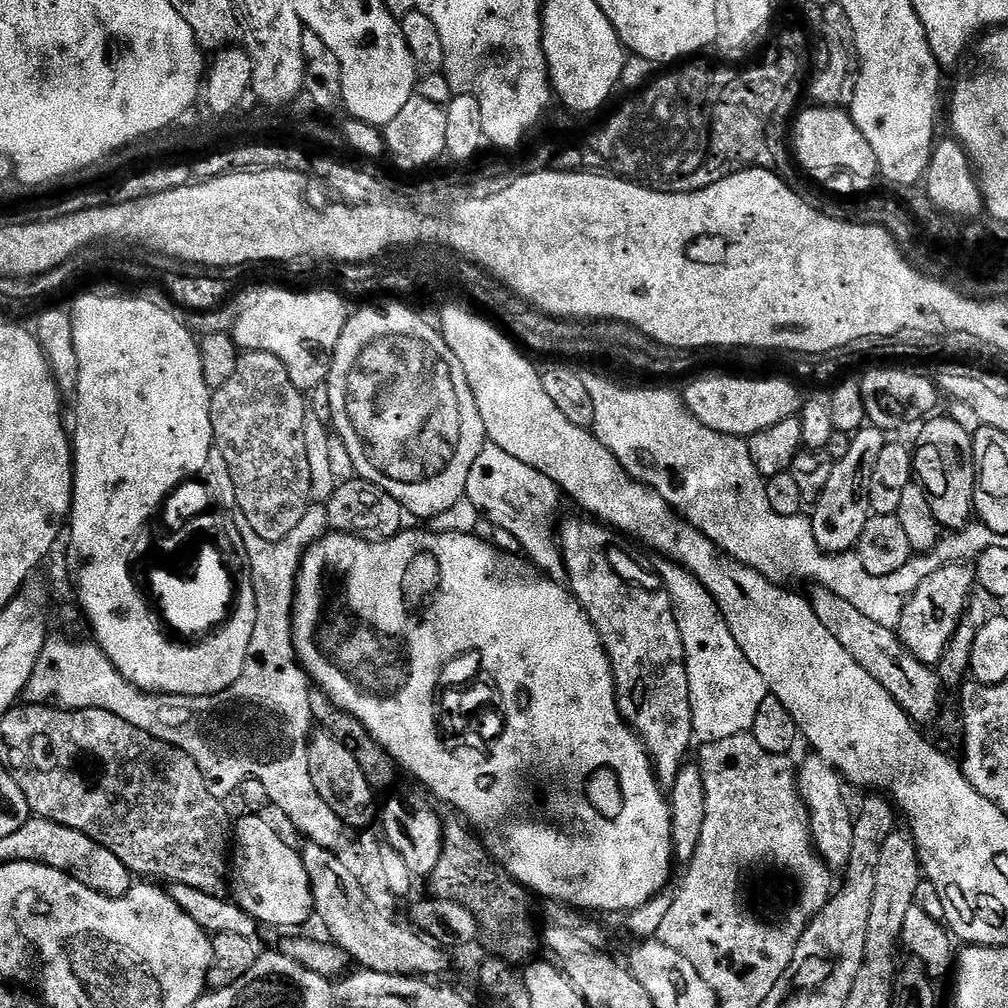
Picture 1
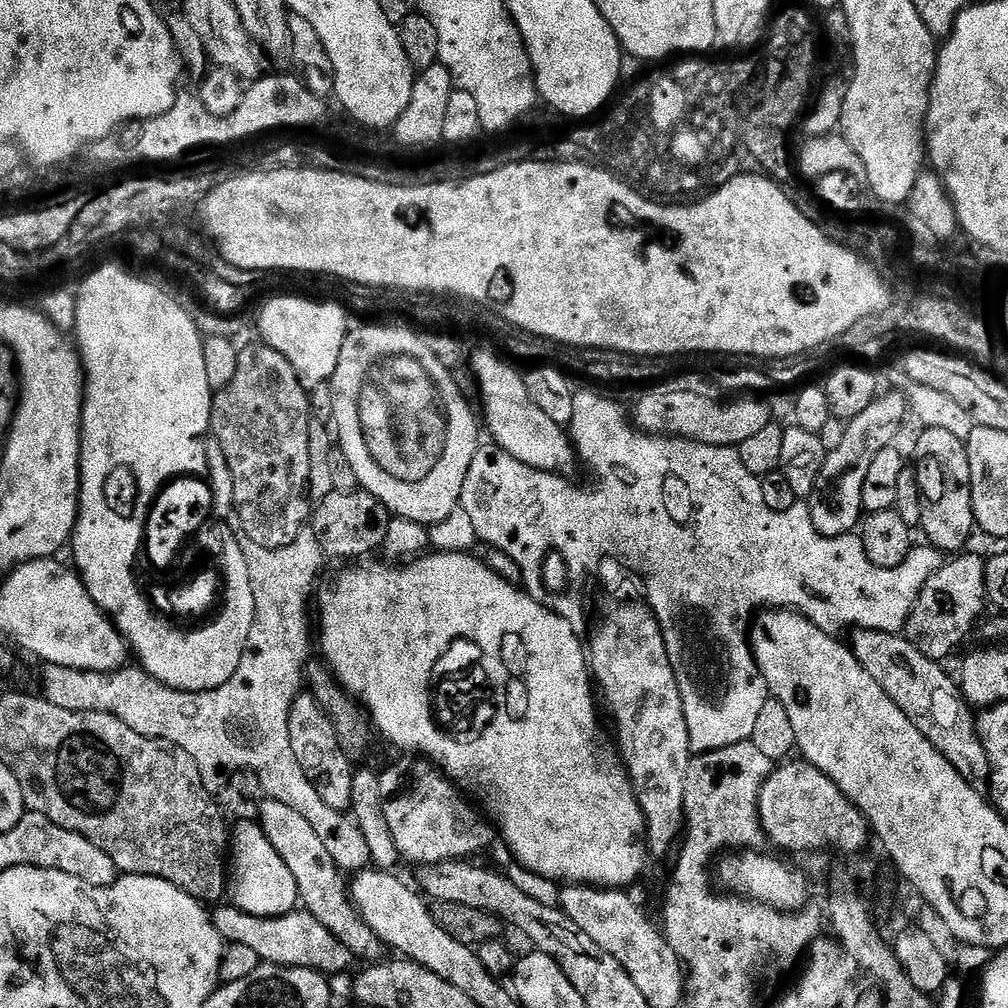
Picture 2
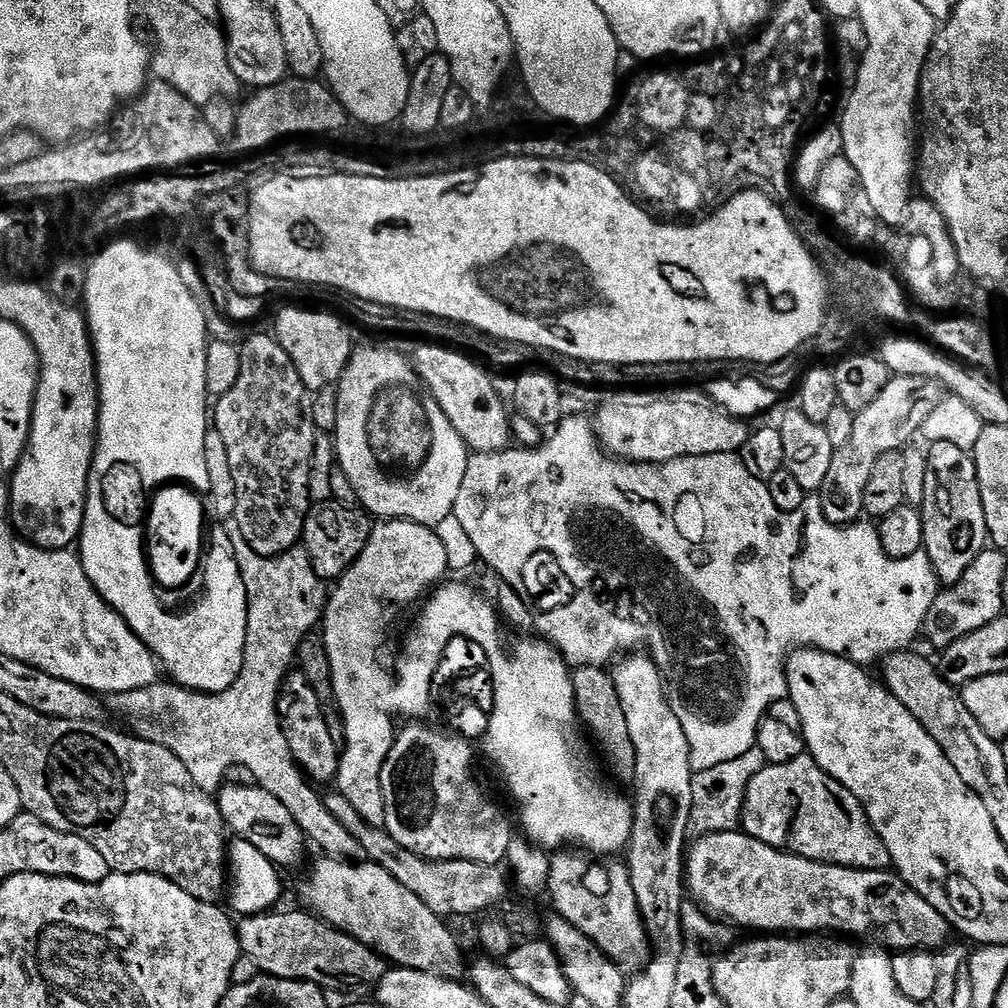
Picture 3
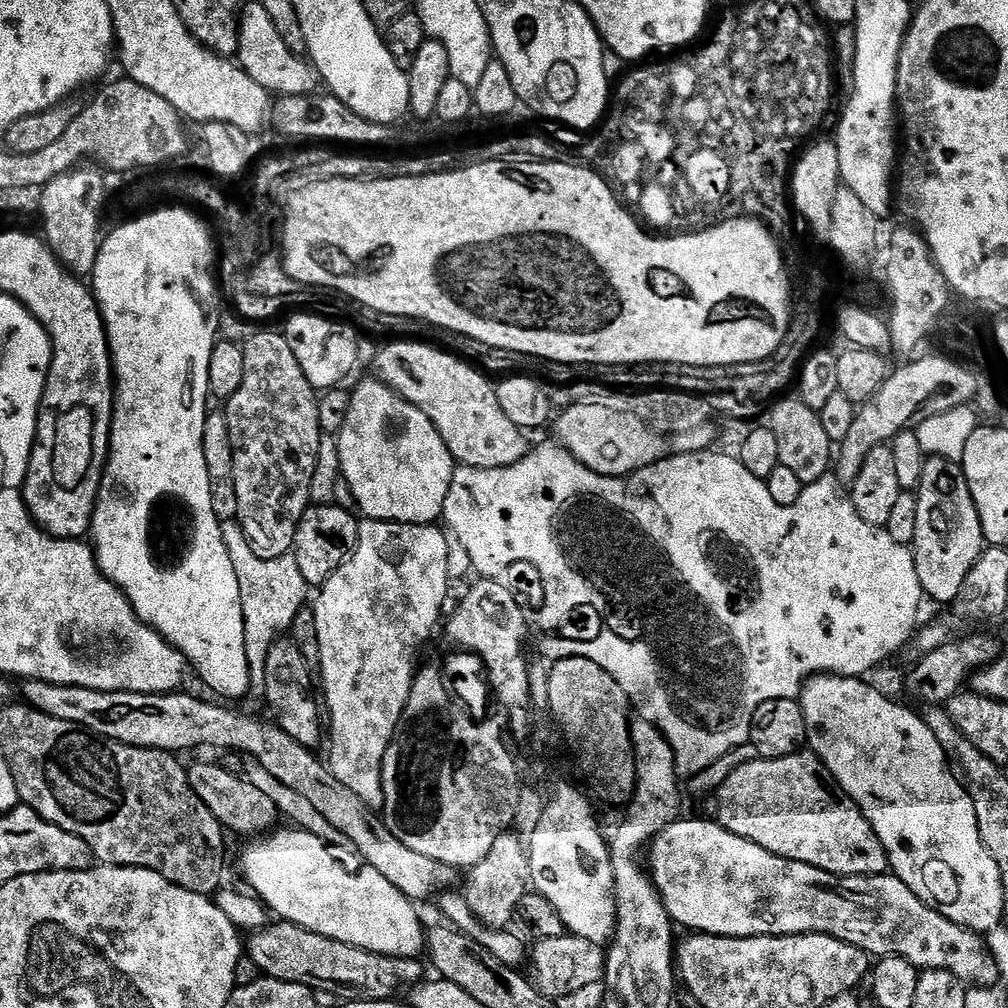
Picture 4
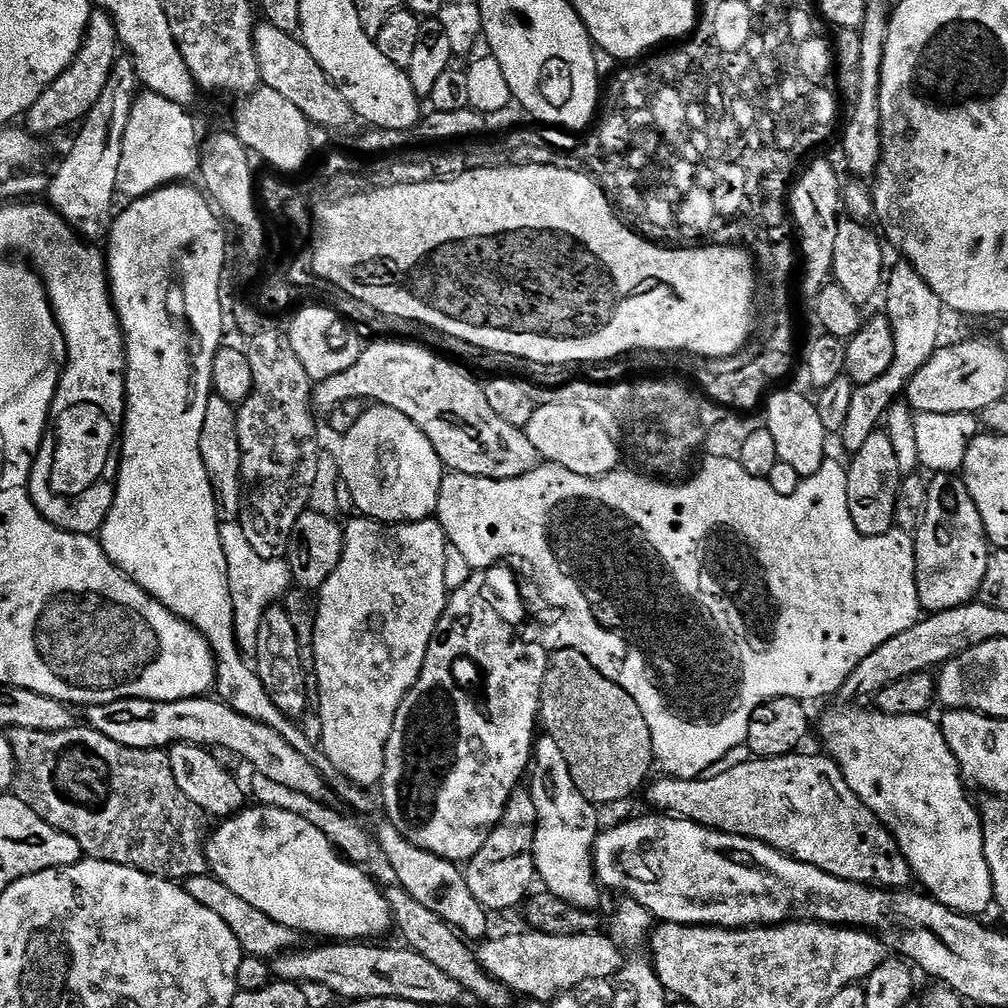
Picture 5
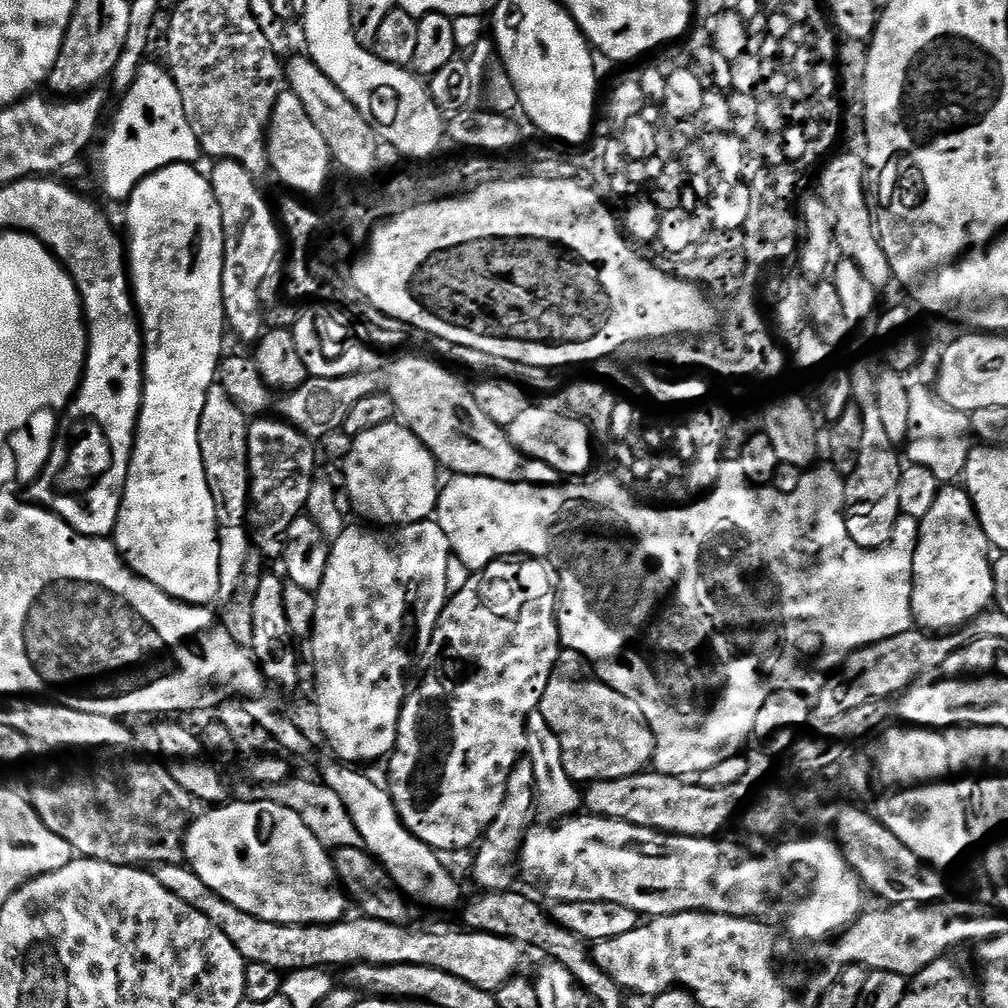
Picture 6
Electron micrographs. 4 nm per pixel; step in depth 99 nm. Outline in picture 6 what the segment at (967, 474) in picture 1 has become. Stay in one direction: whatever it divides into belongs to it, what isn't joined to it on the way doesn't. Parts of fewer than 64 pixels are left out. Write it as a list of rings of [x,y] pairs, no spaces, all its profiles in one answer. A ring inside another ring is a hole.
[[[960,486],[941,487],[938,498],[930,514],[919,521],[920,537],[914,554],[914,574],[912,575],[912,619],[917,629],[933,634],[947,634],[969,624],[978,614],[989,611],[994,601],[993,557],[988,557],[990,545],[982,526],[978,522],[976,507],[972,499]]]

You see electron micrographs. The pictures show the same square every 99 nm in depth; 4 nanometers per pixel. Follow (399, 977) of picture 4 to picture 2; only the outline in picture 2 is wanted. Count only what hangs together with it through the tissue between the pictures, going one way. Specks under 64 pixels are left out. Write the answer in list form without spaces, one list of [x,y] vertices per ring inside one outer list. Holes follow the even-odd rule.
[[[220,906],[212,912],[212,921],[228,944],[250,946],[250,950],[254,950],[254,954],[258,954],[260,961],[266,964],[277,964],[287,968],[305,968],[322,972],[325,976],[331,977],[347,973],[348,967],[354,963],[352,952],[342,944],[339,938],[332,934],[326,926],[322,926],[322,922],[318,922],[318,918],[314,918],[303,910],[288,912],[285,916],[255,916],[231,906]]]

